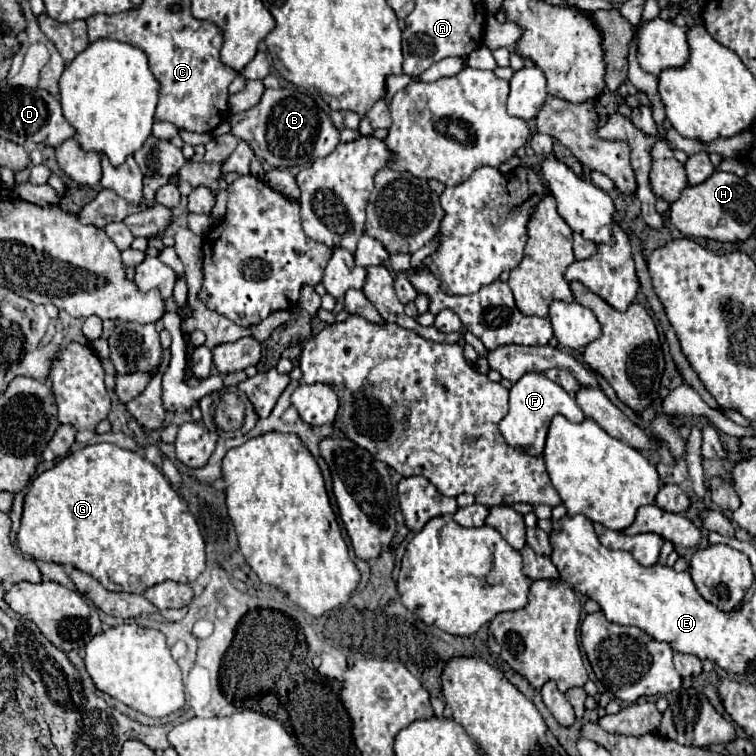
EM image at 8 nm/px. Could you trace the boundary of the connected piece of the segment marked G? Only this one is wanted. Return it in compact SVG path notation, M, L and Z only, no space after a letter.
M95 444L75 450L31 482L23 504L17 544L23 554L35 560L71 564L91 574L111 592L143 594L165 580L191 584L205 570L205 540L187 502L179 498L149 460L115 444Z

